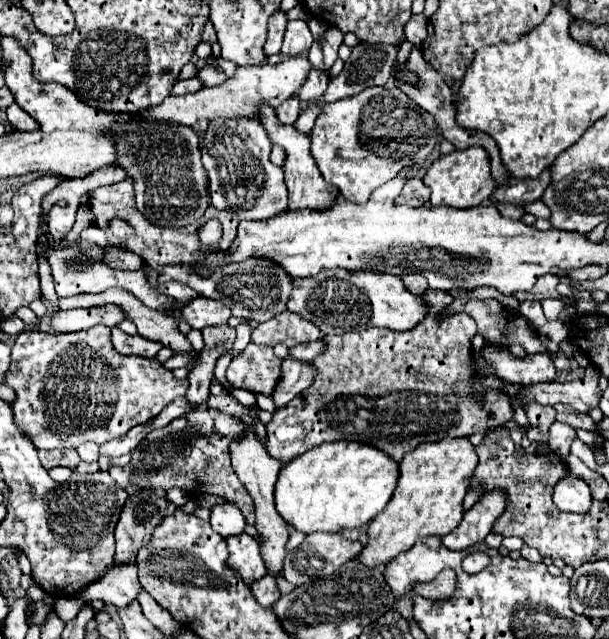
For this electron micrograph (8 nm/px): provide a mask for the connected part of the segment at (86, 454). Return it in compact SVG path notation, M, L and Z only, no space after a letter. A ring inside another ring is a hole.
M86 442L76 450L83 462L97 462L97 458L99 458L99 446L97 444Z

